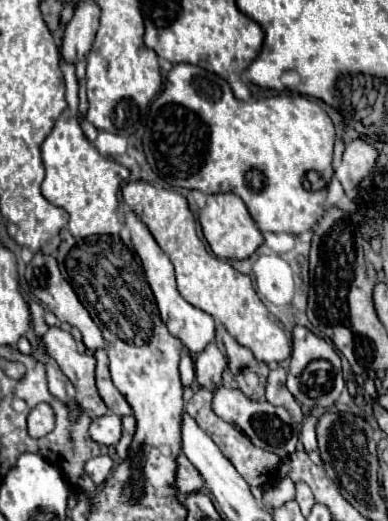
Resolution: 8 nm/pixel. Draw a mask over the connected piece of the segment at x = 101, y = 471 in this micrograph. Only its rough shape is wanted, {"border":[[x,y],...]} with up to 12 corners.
{"border":[[96,456],[86,462],[86,474],[102,484],[110,470],[110,456]]}

